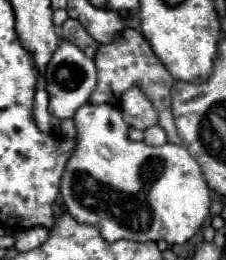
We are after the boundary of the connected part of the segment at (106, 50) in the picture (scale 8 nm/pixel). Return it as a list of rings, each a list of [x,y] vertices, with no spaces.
[[[127,28],[125,34],[113,44],[99,46],[95,64],[97,64],[97,88],[91,94],[91,100],[89,100],[91,104],[107,102],[107,104],[117,106],[121,100],[121,94],[137,84],[147,94],[147,98],[153,102],[155,110],[159,112],[159,126],[165,130],[167,140],[181,144],[177,130],[175,130],[173,114],[171,114],[171,88],[175,84],[175,78],[165,70],[165,66],[159,62],[159,58],[153,54],[151,46],[147,44],[147,40],[139,32]]]

